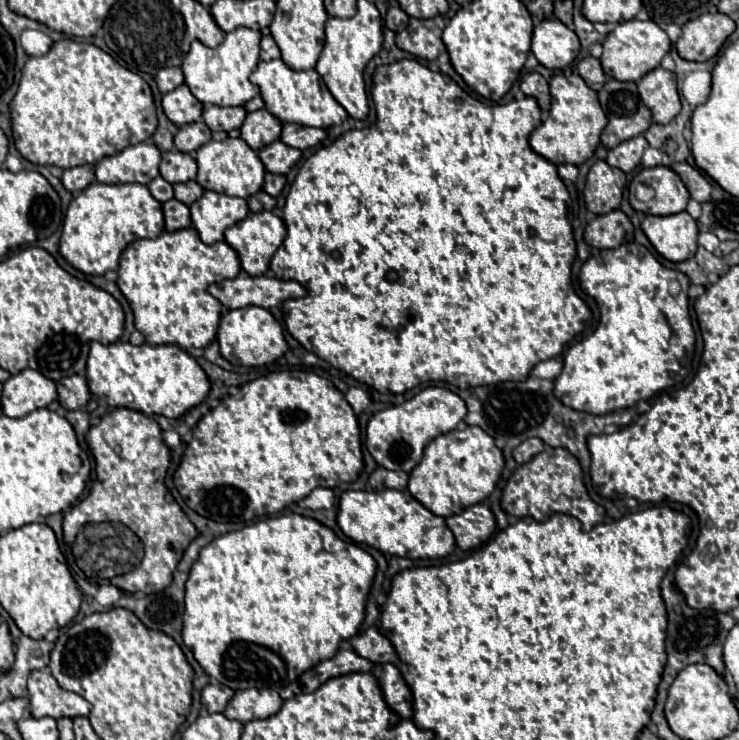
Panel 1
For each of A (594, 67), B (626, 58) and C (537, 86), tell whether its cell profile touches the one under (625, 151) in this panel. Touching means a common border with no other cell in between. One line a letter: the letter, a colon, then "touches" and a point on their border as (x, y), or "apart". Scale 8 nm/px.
A: apart
B: apart
C: apart

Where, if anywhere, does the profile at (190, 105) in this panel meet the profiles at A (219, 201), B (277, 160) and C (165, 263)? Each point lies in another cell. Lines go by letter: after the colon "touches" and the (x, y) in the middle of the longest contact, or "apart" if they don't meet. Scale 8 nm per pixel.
A: apart
B: apart
C: apart

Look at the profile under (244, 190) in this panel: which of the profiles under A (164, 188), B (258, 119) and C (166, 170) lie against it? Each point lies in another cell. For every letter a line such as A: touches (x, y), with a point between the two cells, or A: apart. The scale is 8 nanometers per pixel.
A: apart
B: touches (247, 144)
C: touches (195, 166)

